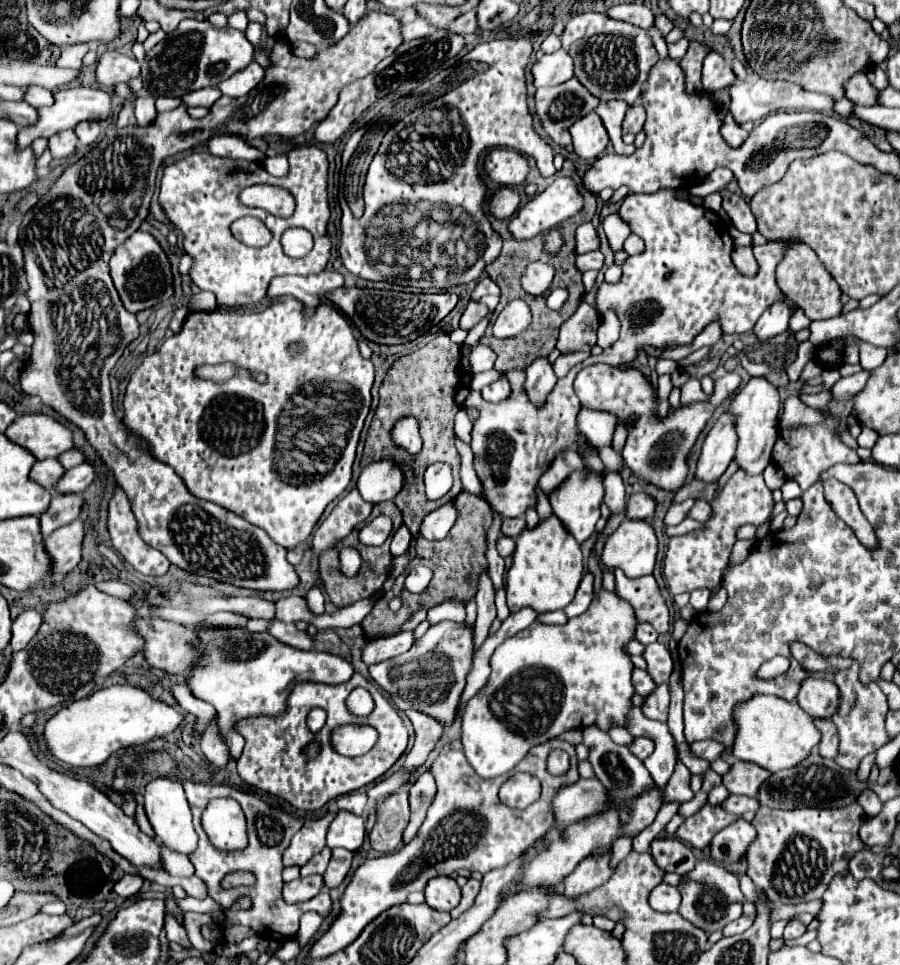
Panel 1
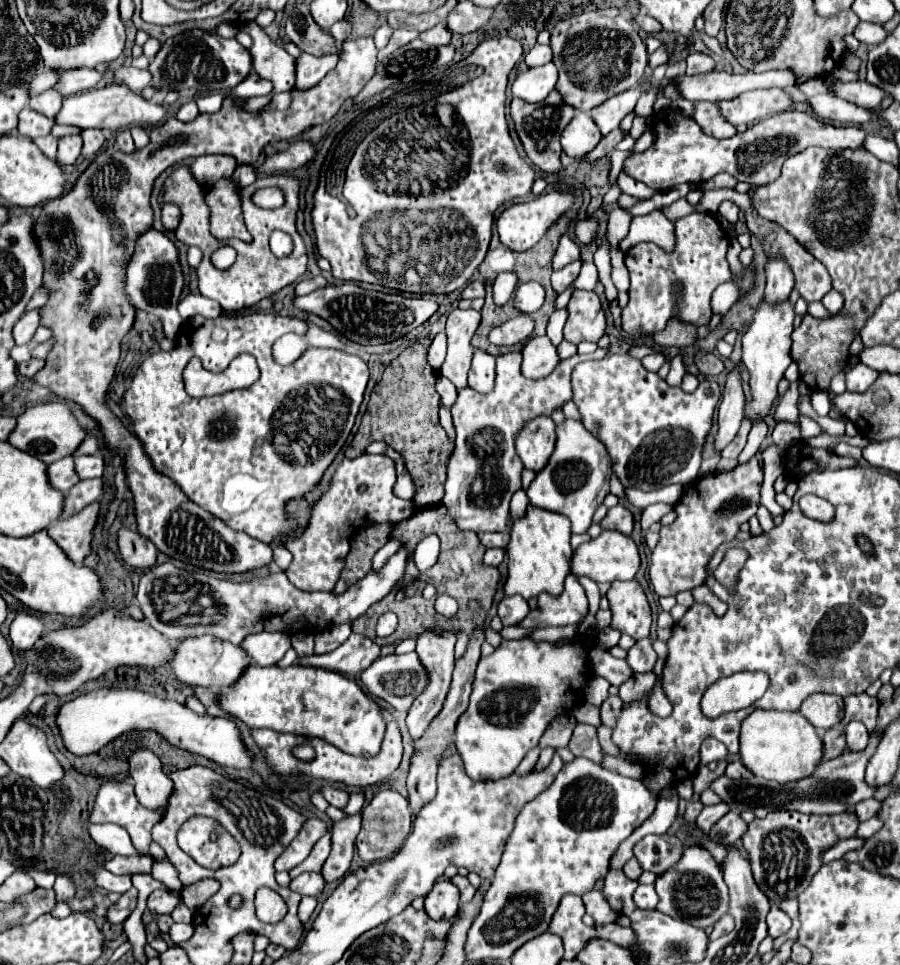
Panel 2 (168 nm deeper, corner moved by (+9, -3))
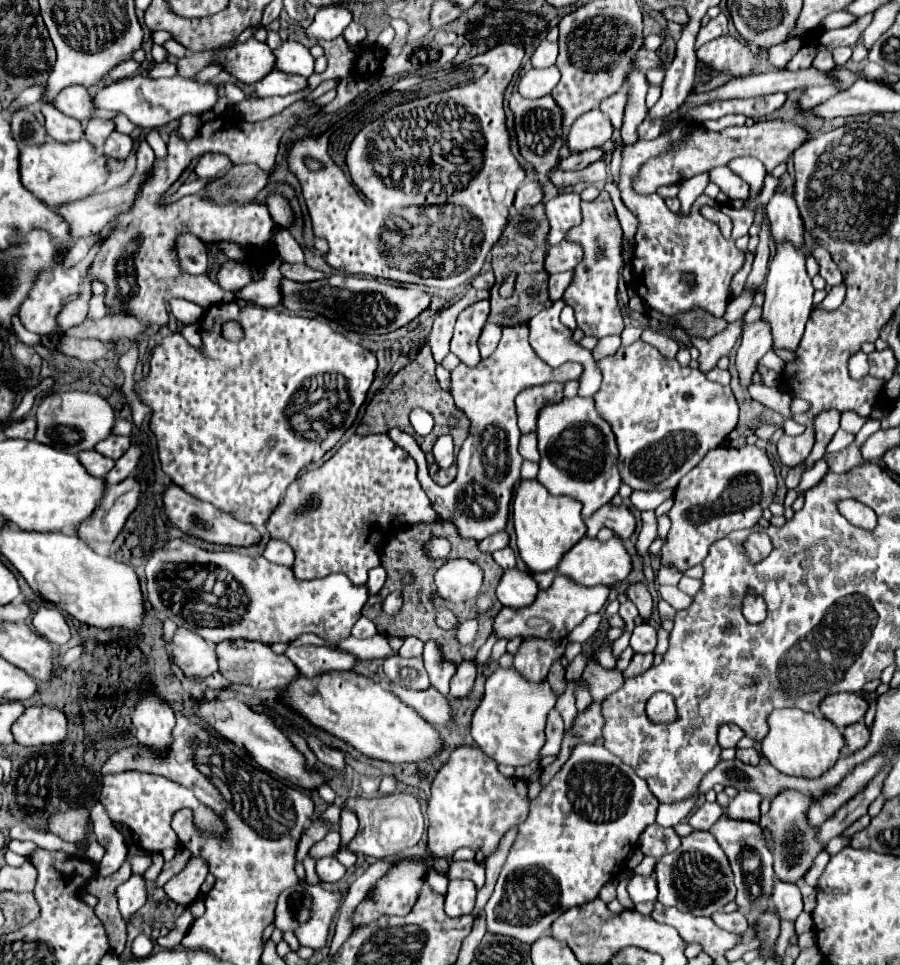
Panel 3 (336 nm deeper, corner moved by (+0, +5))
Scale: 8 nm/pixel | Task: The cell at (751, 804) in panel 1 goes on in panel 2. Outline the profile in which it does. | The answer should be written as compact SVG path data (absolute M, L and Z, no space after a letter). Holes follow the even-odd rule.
M719 802L719 804L715 804L715 806L705 806L703 812L699 814L699 828L703 828L703 832L707 834L707 832L719 822L719 818L723 818L729 810L731 810L731 808L729 808L729 804L725 804L725 802Z

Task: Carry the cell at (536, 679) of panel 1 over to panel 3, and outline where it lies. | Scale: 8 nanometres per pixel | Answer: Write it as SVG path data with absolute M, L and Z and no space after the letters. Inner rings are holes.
M496 666L486 680L484 698L472 718L472 738L478 748L506 766L526 766L540 758L544 746L546 716L556 704L556 694L544 684L526 682L514 668Z

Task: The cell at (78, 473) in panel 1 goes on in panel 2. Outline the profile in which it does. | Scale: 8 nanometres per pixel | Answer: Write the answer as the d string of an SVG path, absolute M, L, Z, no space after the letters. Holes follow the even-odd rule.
M81 456L75 458L75 472L81 480L91 480L91 478L101 478L103 474L103 456Z

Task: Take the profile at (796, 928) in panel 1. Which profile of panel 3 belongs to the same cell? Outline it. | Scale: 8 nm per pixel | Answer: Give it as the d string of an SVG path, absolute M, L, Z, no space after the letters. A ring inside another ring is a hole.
M774 880L774 892L772 892L776 912L780 912L782 920L796 920L802 912L802 894L796 884Z

